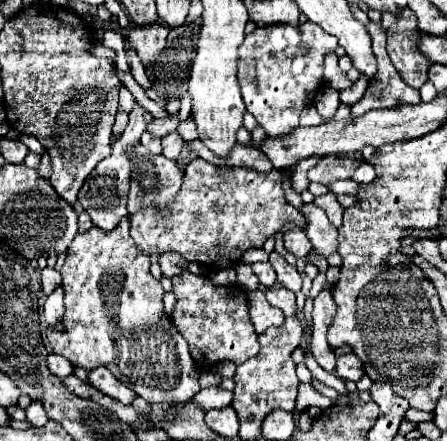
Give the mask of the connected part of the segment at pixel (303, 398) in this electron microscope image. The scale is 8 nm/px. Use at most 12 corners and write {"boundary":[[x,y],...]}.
{"boundary":[[300,384],[296,414],[308,406],[326,410],[333,402],[310,384]]}

